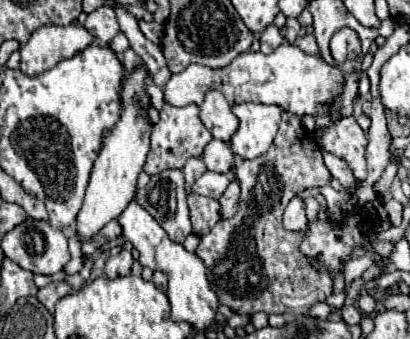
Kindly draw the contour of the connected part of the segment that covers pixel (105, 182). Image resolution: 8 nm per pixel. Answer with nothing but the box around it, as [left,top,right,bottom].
[76,64,150,242]

